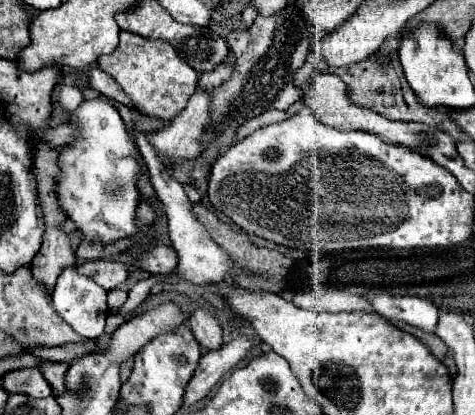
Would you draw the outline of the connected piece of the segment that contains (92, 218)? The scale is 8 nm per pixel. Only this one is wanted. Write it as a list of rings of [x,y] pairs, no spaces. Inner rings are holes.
[[[99,95],[77,107],[75,121],[81,123],[81,139],[77,139],[73,147],[61,149],[57,201],[65,207],[65,215],[81,229],[83,239],[111,243],[139,233],[141,229],[135,225],[135,209],[139,201],[139,151],[129,139],[119,111],[107,95]]]

